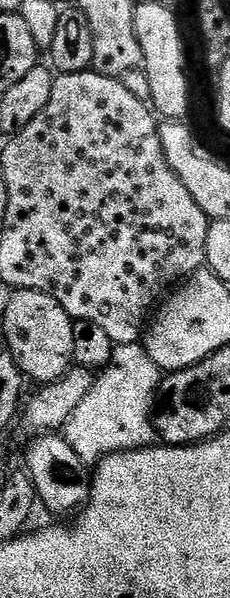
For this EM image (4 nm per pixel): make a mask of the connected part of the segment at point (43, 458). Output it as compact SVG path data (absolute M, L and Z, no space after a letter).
M44 432L36 438L28 446L28 463L26 469L34 480L34 488L36 489L37 499L52 514L68 514L75 515L77 512L87 506L88 501L92 499L92 476L93 471L90 469L89 463L82 460L82 456L78 456L78 452L74 452L74 448L70 448L68 441L56 432Z

